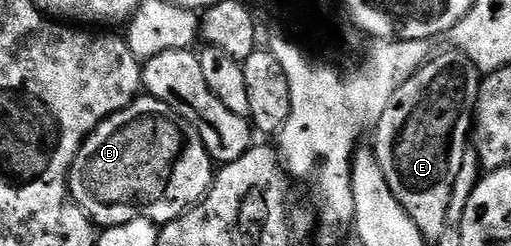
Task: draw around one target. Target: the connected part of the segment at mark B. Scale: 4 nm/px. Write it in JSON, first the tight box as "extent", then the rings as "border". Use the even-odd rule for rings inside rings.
{"extent":[67,95,216,227],"border":[[[140,95],[83,138],[67,172],[67,192],[96,226],[144,217],[162,227],[203,200],[216,172],[201,135],[156,97]]]}

